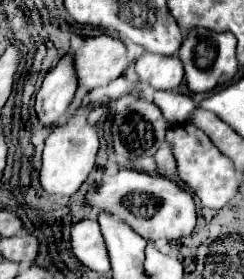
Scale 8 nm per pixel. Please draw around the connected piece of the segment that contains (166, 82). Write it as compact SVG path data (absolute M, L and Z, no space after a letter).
M144 52L134 62L134 70L142 82L150 84L156 90L178 90L184 78L182 62L178 56L162 58L158 54Z

